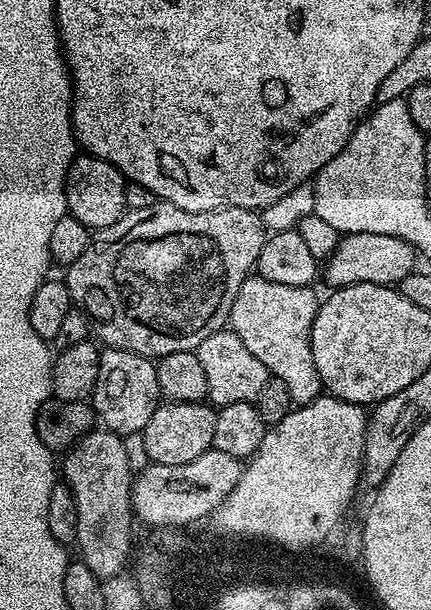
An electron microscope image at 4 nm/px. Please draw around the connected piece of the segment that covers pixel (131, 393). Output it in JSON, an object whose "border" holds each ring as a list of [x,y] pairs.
{"border":[[[104,348],[103,351],[101,351],[100,361],[98,362],[98,382],[92,391],[90,403],[92,411],[96,413],[97,421],[99,421],[105,429],[123,438],[129,438],[129,436],[134,435],[135,432],[136,435],[143,433],[146,422],[150,422],[154,410],[159,408],[162,403],[155,363],[153,363],[149,357],[140,356],[130,350]]]}

